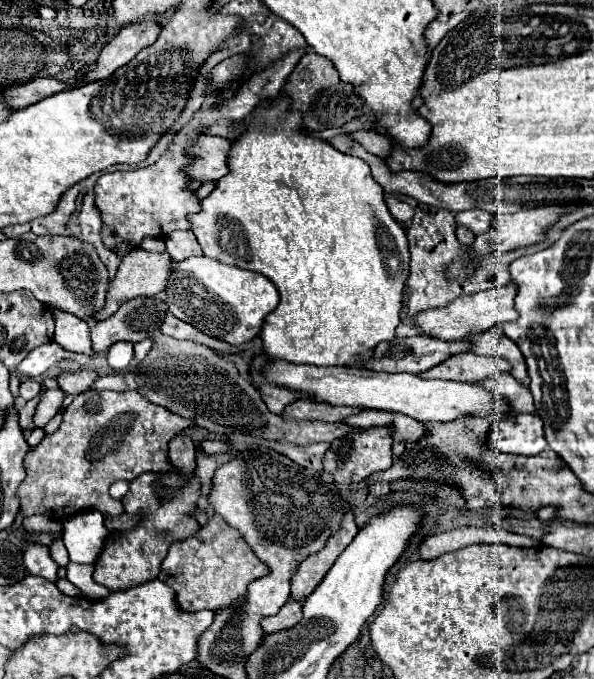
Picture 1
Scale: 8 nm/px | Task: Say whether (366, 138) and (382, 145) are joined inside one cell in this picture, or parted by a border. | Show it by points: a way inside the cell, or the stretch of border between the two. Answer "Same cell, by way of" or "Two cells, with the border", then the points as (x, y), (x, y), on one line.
Same cell, by way of (374, 138)

